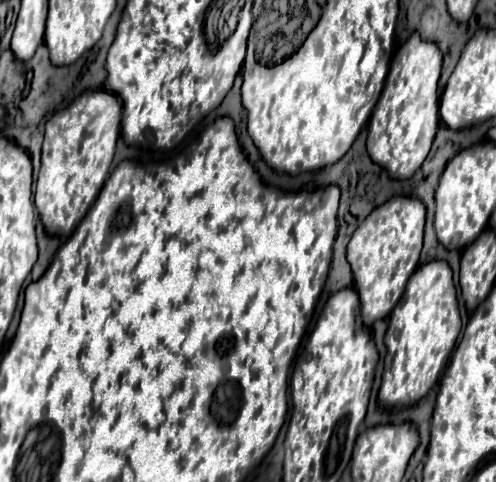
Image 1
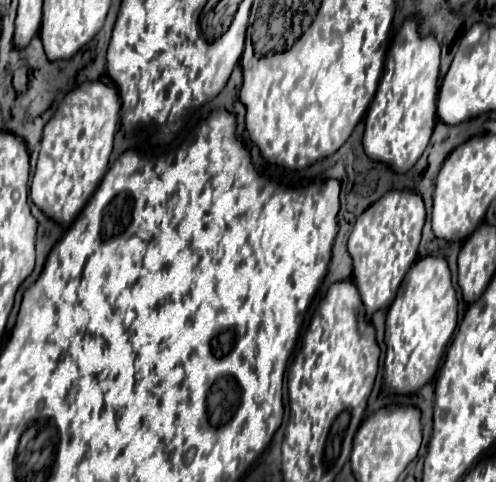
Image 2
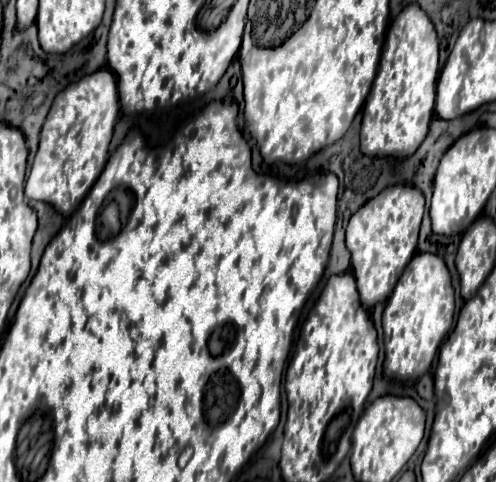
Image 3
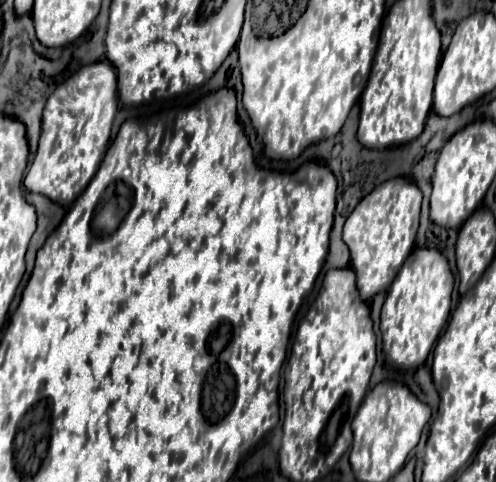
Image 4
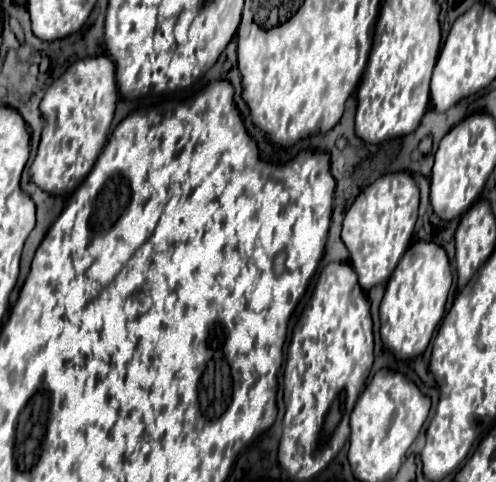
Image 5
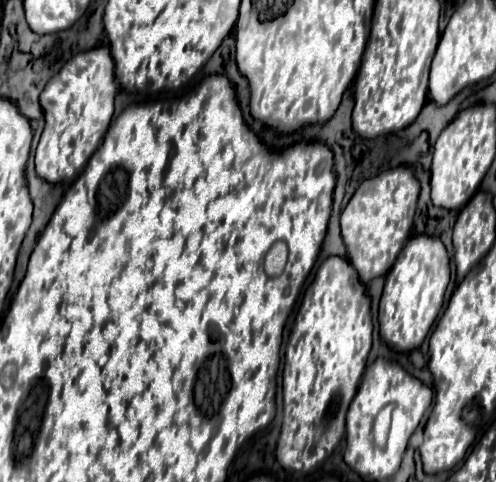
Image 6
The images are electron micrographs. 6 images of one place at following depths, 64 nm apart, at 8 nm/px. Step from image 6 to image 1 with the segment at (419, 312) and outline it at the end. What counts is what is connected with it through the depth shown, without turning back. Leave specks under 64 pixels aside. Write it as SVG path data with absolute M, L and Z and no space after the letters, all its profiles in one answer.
M444 260L422 264L410 276L402 298L388 316L386 348L390 368L382 374L380 402L384 406L410 406L416 404L438 382L460 334L460 314L452 270Z

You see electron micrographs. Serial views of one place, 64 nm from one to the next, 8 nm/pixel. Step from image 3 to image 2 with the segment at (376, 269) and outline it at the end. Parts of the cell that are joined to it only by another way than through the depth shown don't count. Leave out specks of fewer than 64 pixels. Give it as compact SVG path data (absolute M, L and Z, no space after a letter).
M412 190L386 192L378 202L368 206L360 220L352 226L348 238L348 252L354 262L354 284L362 296L366 314L372 316L380 308L388 308L396 296L396 290L418 256L418 244L426 210L422 196Z

